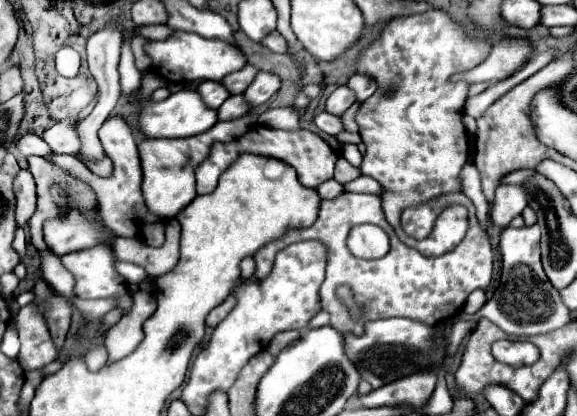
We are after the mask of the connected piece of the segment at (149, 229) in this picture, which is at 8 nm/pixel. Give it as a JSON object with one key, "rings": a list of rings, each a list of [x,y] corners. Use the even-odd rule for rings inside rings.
{"rings":[[[112,117],[112,119],[108,119],[102,125],[98,136],[106,155],[110,157],[113,163],[112,175],[108,178],[95,175],[83,163],[74,161],[72,155],[50,155],[46,159],[52,161],[52,163],[56,163],[56,165],[60,165],[62,169],[74,173],[74,176],[92,185],[92,189],[96,189],[98,203],[102,207],[100,219],[104,221],[104,225],[108,225],[114,231],[116,237],[132,237],[132,239],[138,239],[144,245],[160,247],[164,243],[166,219],[160,219],[158,215],[150,213],[148,207],[146,207],[146,203],[144,203],[144,197],[142,197],[142,165],[140,165],[138,153],[134,155],[134,151],[132,151],[132,147],[136,147],[136,141],[132,137],[130,127],[126,125],[124,119]]]}

